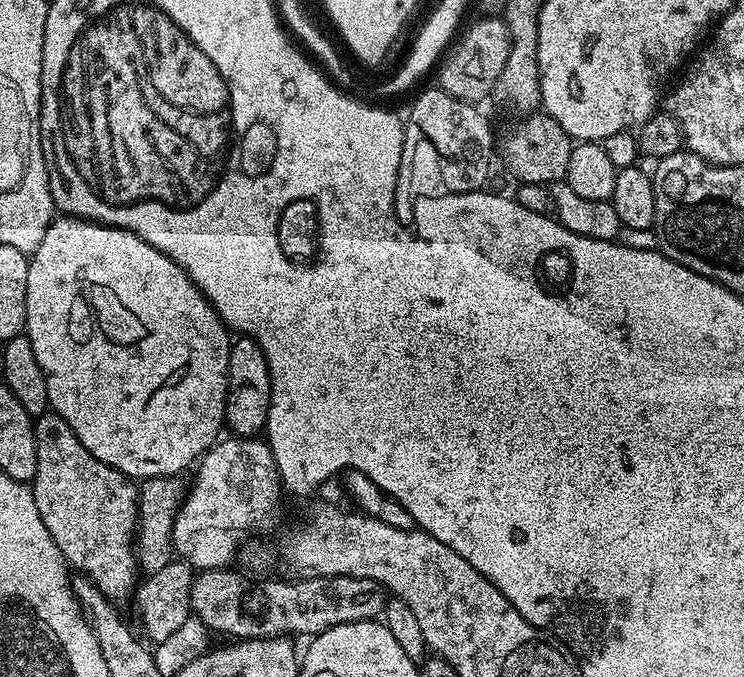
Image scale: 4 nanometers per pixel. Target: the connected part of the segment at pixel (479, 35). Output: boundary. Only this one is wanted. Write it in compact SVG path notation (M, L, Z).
M480 18L477 24L472 24L465 30L461 40L460 38L461 36L451 49L452 56L445 55L439 65L438 86L446 94L464 100L467 104L476 104L484 99L487 101L494 90L494 82L498 82L498 74L502 74L502 66L506 66L508 28L503 19Z

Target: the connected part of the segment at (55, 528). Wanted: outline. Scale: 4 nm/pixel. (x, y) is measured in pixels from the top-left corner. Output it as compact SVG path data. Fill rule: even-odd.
M45 414L35 421L36 453L38 466L36 478L30 487L34 494L34 502L38 506L38 514L42 514L42 522L46 522L46 530L54 538L58 550L62 550L64 559L73 569L79 570L92 581L98 590L110 601L121 602L133 595L137 587L138 565L134 537L140 515L140 493L138 484L131 476L124 476L118 470L106 466L106 462L98 462L82 442L70 430L68 423L61 416Z

